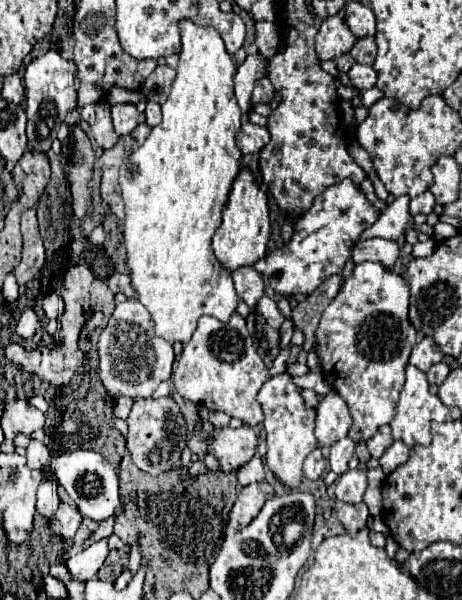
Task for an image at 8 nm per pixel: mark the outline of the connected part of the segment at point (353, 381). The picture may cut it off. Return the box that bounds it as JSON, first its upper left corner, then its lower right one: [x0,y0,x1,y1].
[314,262,418,442]

